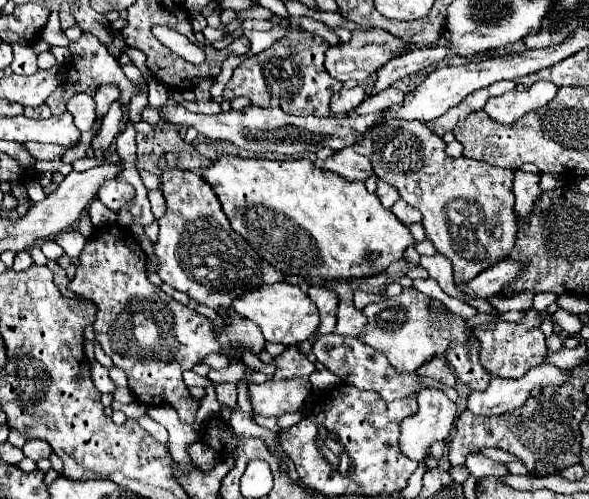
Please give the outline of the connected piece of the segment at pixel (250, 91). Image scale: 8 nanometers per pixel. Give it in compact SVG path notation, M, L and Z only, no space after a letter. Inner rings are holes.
M289 31L289 35L273 43L269 49L245 59L239 67L233 69L233 77L227 83L223 99L233 101L235 97L247 97L251 105L279 107L289 115L329 117L329 101L335 93L341 91L343 85L335 81L323 67L327 49L329 43L315 33Z

